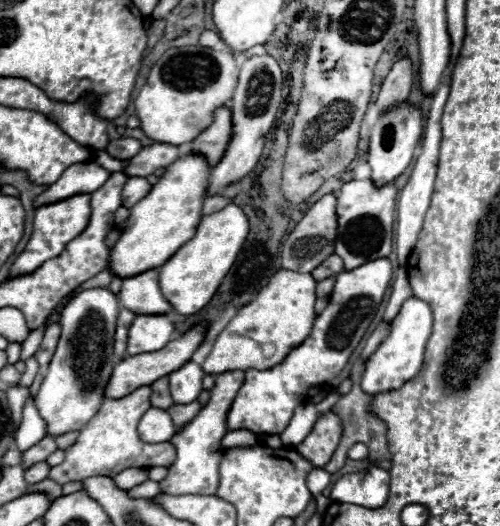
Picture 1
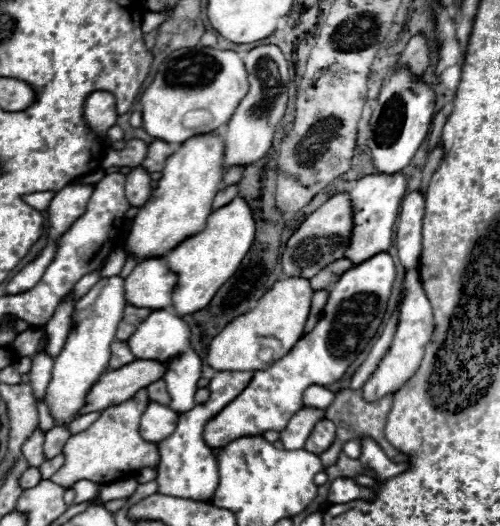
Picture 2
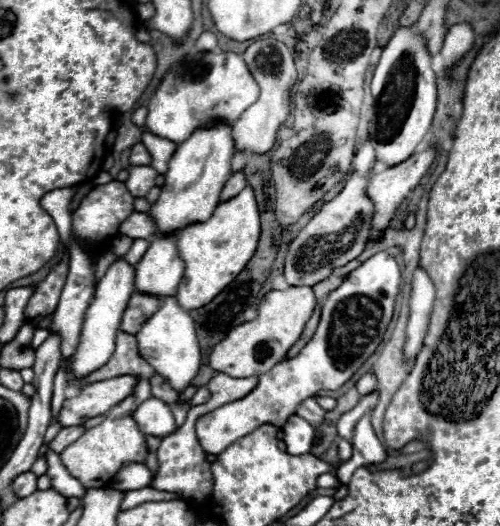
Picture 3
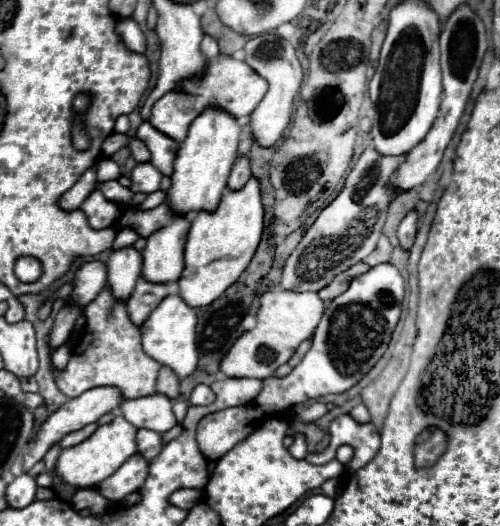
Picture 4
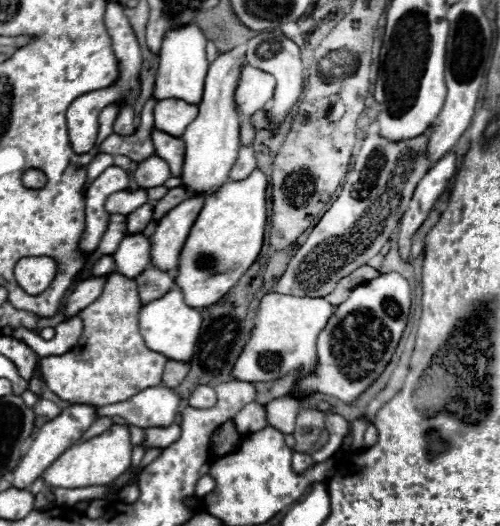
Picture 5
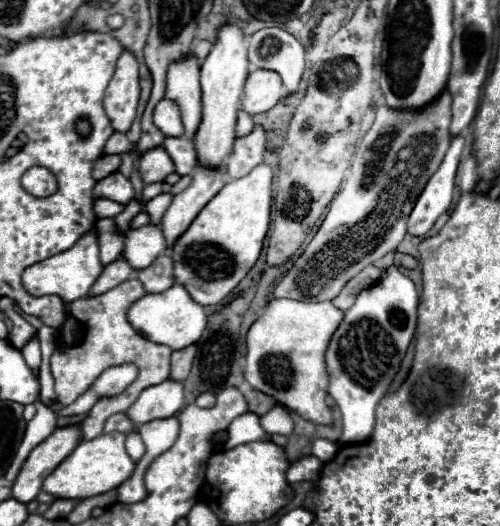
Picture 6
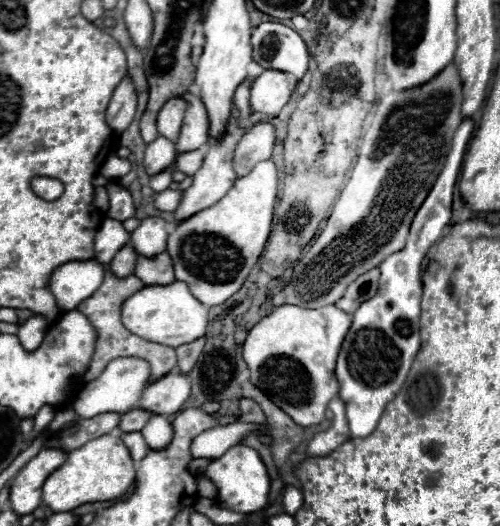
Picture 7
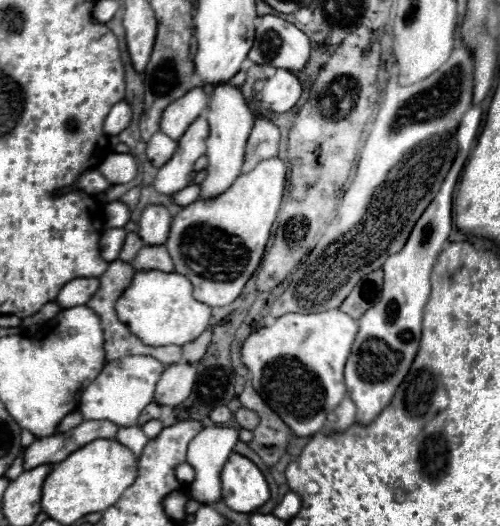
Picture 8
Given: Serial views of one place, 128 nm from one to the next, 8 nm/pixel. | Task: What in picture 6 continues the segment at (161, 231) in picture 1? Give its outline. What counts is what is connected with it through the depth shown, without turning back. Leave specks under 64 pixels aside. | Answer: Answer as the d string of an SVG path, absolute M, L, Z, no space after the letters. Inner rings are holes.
M226 22L216 32L216 42L212 44L210 54L200 66L200 86L202 86L202 122L196 132L196 154L200 166L224 166L226 158L232 152L236 140L236 116L242 98L242 90L248 78L248 48L244 42L244 34L234 22Z

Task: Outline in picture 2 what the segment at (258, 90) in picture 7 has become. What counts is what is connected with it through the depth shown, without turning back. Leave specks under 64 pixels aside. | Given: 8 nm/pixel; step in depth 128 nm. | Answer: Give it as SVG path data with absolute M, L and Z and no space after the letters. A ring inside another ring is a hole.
M182 48L172 52L158 68L154 82L140 98L142 128L168 144L182 144L188 138L212 132L232 118L240 100L248 94L248 74L242 58L232 50Z

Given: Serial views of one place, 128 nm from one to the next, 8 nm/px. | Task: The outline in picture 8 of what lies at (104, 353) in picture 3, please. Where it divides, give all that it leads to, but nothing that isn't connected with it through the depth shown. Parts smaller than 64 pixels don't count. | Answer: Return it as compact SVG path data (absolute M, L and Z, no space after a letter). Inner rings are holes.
M150 204L142 210L142 216L138 220L138 236L144 240L144 244L164 244L170 232L170 224L170 212L164 206Z

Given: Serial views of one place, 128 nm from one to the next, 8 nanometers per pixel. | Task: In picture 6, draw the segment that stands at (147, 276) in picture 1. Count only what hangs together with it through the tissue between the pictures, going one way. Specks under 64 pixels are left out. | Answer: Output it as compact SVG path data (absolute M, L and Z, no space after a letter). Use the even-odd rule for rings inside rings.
M198 166L196 172L192 172L192 184L184 192L174 196L160 224L164 228L168 248L174 244L176 236L184 234L184 228L192 224L200 208L204 208L204 204L208 204L208 200L212 200L212 196L220 192L220 188L226 184L224 174L224 168L210 170L204 166Z

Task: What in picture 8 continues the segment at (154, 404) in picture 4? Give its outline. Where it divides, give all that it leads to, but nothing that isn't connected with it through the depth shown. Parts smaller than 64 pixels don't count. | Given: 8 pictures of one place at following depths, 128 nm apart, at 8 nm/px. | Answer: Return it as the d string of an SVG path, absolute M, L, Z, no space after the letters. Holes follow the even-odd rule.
M180 362L180 364L166 366L164 376L156 384L154 402L160 406L178 406L190 396L194 380L196 380L194 364Z

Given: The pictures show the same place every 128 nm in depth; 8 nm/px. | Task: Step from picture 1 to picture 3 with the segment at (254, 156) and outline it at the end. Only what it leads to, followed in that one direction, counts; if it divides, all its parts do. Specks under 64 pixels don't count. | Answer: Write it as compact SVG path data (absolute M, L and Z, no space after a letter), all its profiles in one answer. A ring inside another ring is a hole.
M266 38L266 40L258 40L250 44L246 52L242 54L242 58L248 64L254 80L260 84L260 98L250 108L246 108L246 112L232 124L232 136L234 136L236 152L252 150L254 154L266 154L276 144L278 128L290 116L292 86L298 80L298 70L288 46L274 38Z

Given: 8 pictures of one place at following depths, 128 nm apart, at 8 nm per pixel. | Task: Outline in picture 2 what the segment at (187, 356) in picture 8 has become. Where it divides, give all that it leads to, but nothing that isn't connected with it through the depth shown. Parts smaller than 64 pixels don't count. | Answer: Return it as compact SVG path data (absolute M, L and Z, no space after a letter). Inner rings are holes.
M156 380L156 382L150 384L146 390L148 390L148 394L150 394L150 400L156 400L156 402L160 402L160 404L170 404L170 400L166 400L168 390L166 390L164 380Z

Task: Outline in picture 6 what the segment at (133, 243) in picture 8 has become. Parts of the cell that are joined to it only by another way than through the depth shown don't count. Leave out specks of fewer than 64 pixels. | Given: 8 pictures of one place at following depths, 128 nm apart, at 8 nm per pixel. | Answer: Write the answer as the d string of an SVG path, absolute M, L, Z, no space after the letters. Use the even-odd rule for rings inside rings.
M122 256L120 260L114 260L112 264L104 266L100 278L96 280L96 284L92 286L90 294L102 294L102 292L108 292L112 286L118 286L120 282L128 280L134 276L134 268L126 262L126 258Z

